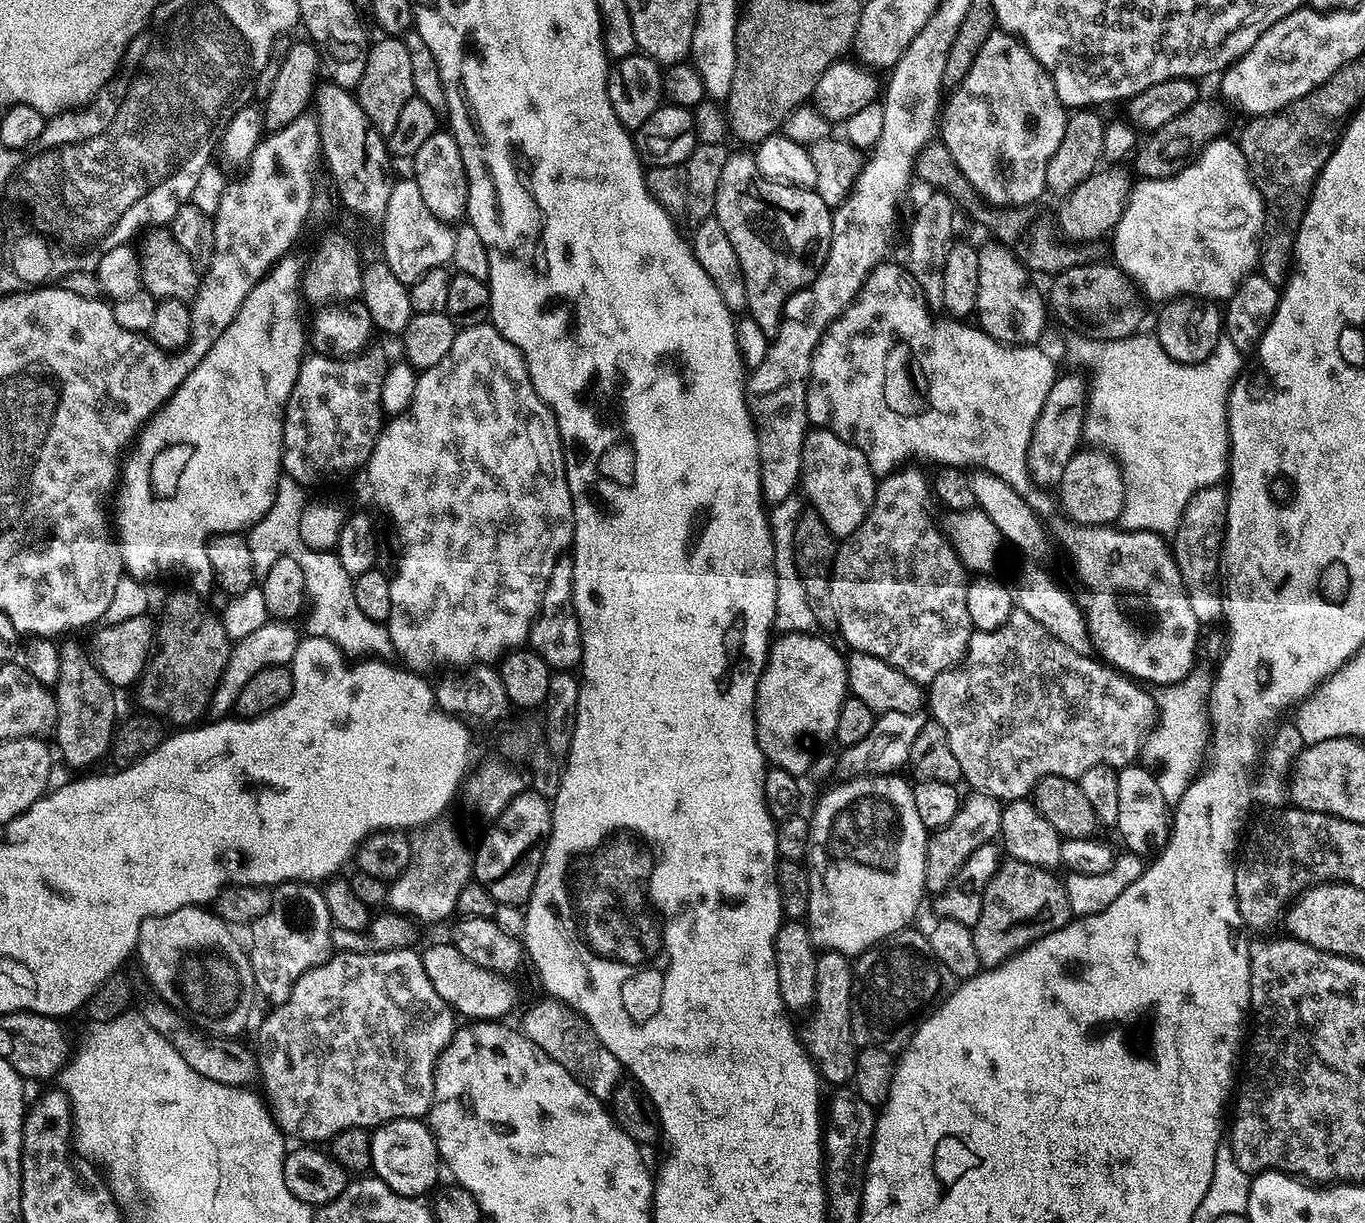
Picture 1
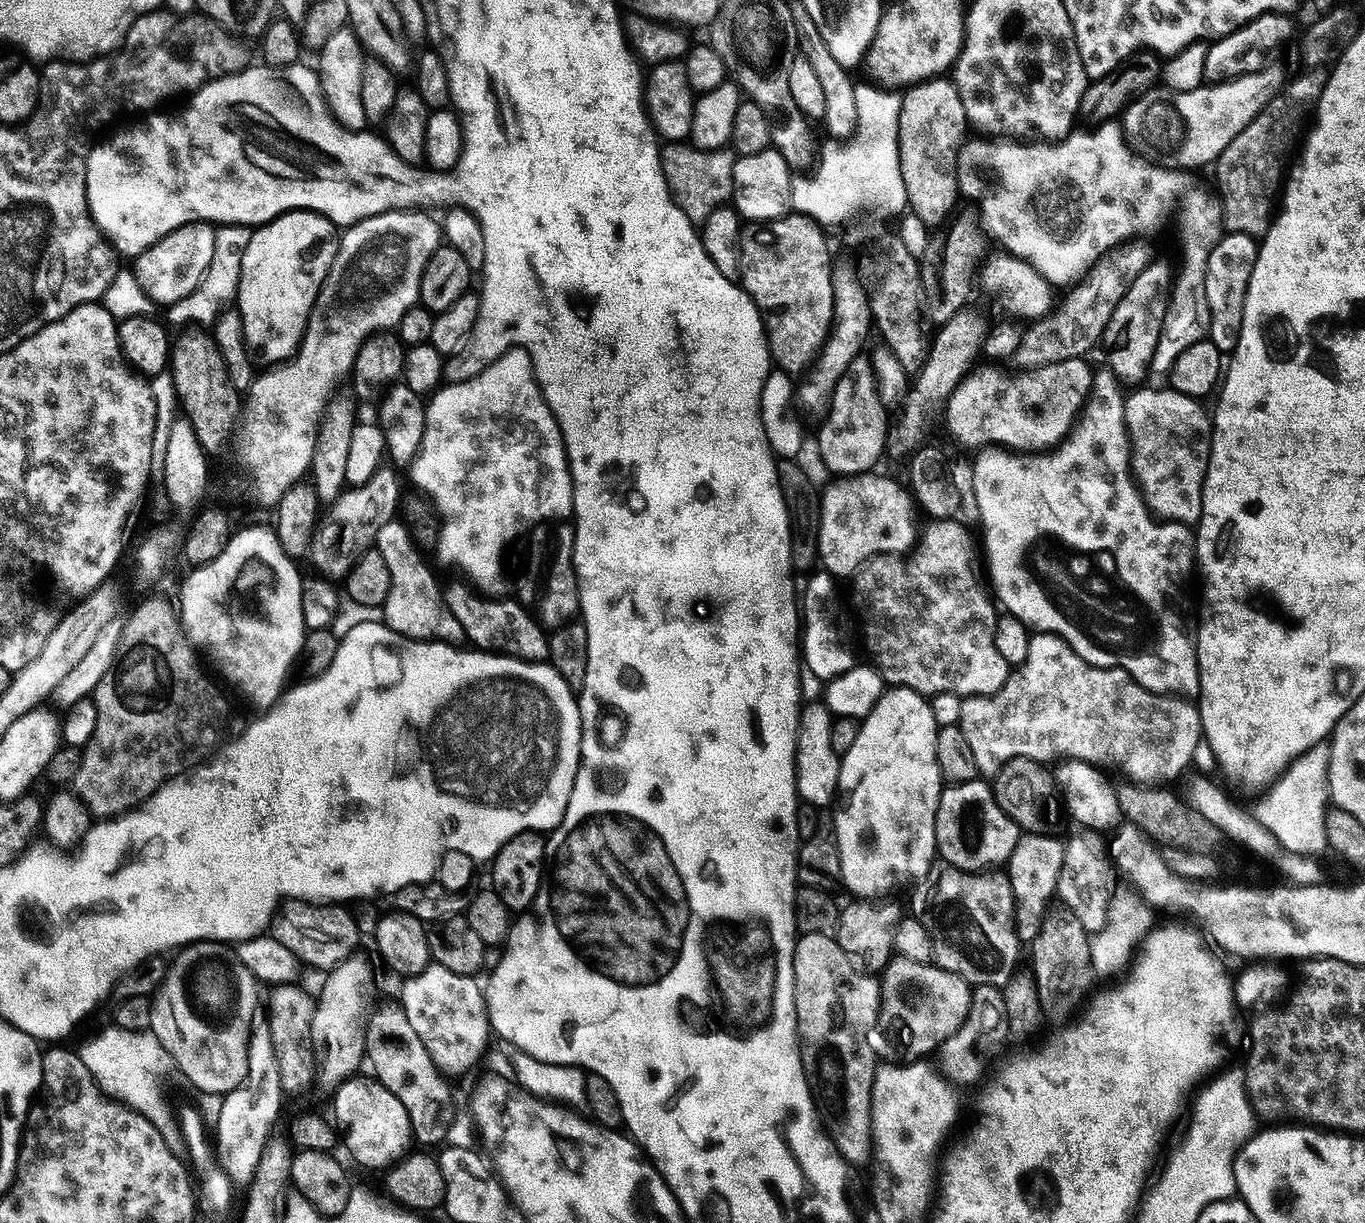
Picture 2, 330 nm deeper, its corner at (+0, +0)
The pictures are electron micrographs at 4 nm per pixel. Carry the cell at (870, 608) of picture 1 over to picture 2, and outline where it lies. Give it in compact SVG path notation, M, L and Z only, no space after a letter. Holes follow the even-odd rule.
M959 519L932 521L935 528L928 532L924 547L908 568L896 560L878 560L871 567L864 565L851 581L856 608L864 623L864 644L885 685L910 688L928 698L940 692L952 692L961 698L992 696L1010 675L1010 665L994 644L997 607L989 607L988 600L984 600L989 591L980 592L976 587L976 577L972 576L978 567L976 552L971 536L959 524Z

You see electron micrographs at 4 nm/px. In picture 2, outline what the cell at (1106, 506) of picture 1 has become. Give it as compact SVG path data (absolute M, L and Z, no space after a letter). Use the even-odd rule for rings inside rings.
M1171 386L1164 388L1137 387L1126 396L1126 426L1128 443L1132 445L1132 475L1148 503L1148 509L1161 521L1199 525L1202 514L1204 475L1208 472L1208 459L1212 449L1213 417L1194 396L1175 392Z

